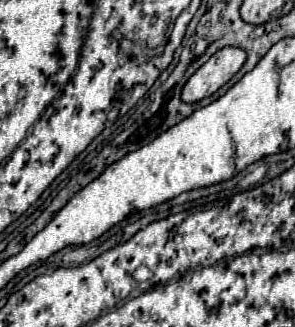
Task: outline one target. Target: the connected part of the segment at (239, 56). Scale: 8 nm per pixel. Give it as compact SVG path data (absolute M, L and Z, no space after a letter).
M221 48L215 52L183 86L183 102L199 102L213 92L217 92L225 82L229 82L237 70L243 66L247 54L241 48Z

